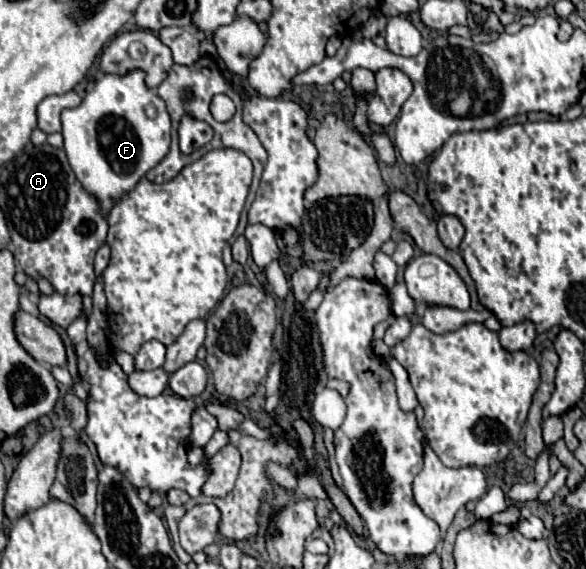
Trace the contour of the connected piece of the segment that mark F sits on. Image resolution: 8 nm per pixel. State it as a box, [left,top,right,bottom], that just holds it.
[61,70,171,216]

